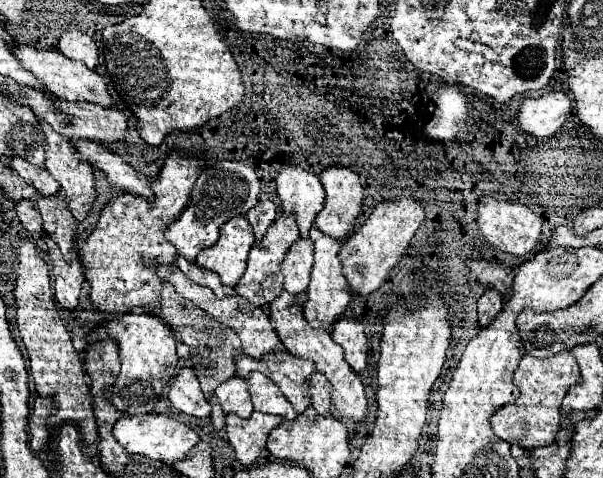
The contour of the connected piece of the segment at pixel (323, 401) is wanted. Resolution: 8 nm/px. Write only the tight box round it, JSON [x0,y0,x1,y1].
[308,373,332,415]

